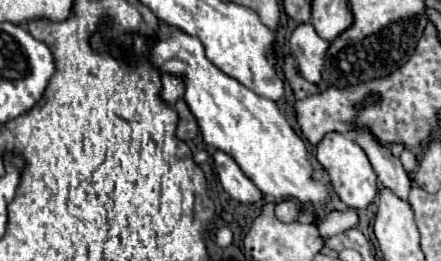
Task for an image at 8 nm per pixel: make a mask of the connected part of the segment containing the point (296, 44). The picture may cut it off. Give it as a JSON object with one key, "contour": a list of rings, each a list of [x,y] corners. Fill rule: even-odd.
{"contour":[[[300,24],[290,38],[290,48],[294,52],[296,64],[302,76],[312,82],[320,84],[322,70],[324,70],[324,54],[328,50],[328,42],[322,40],[312,24]]]}

